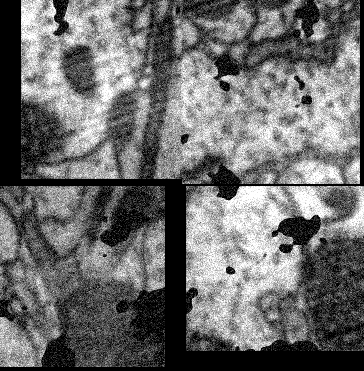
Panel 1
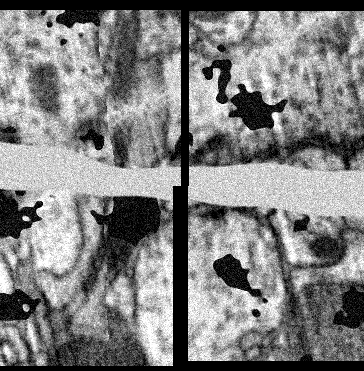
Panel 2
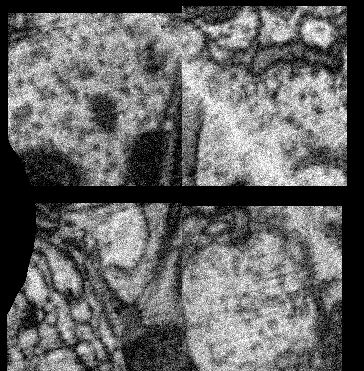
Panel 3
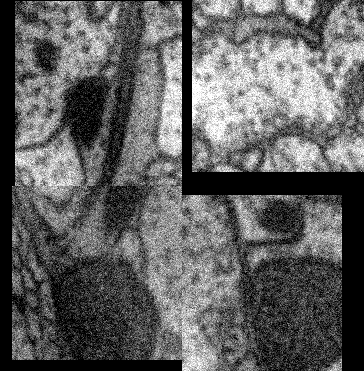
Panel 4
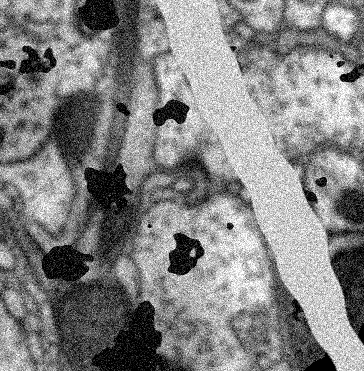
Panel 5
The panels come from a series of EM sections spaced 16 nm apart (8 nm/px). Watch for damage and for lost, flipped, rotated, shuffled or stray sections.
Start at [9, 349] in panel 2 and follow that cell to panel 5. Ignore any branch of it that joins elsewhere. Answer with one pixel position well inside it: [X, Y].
[14, 302]

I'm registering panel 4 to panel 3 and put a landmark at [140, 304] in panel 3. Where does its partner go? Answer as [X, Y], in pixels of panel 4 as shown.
[71, 235]

